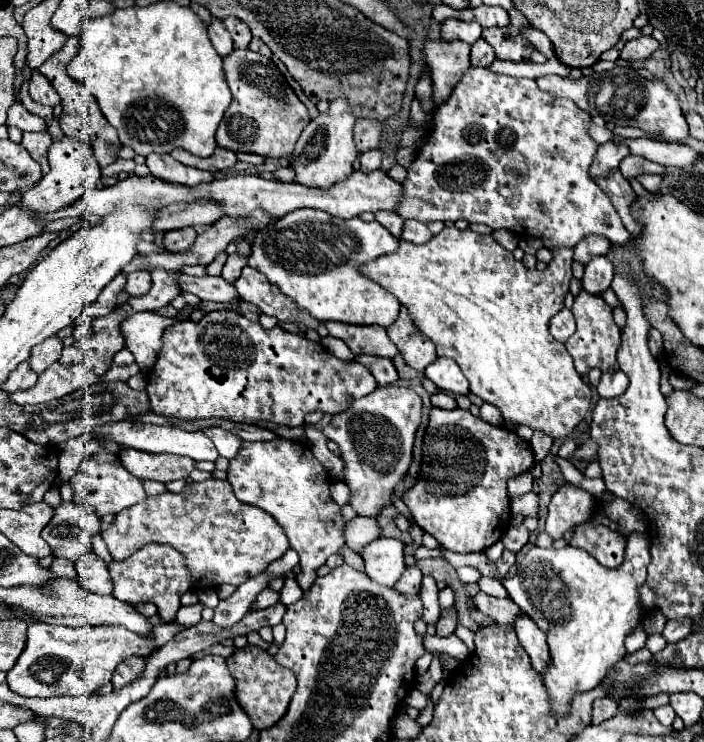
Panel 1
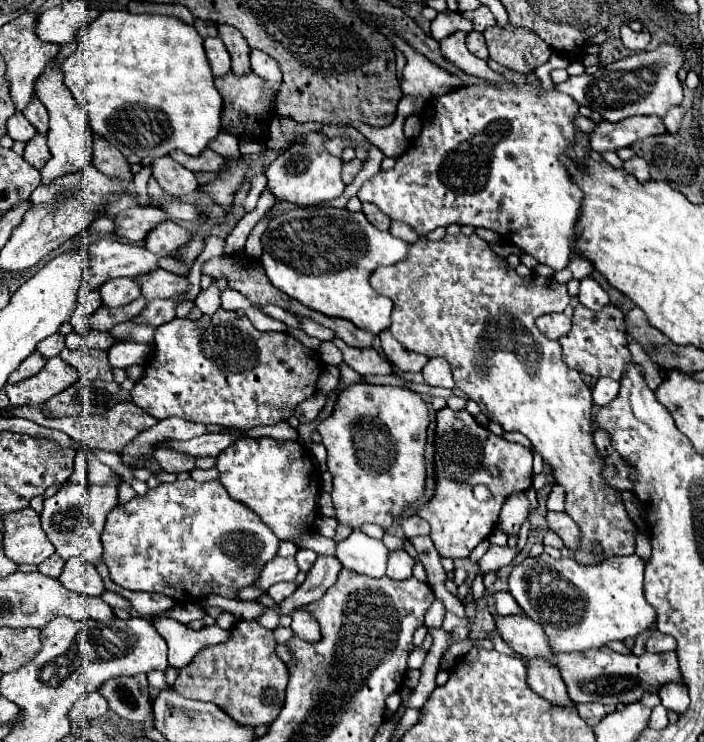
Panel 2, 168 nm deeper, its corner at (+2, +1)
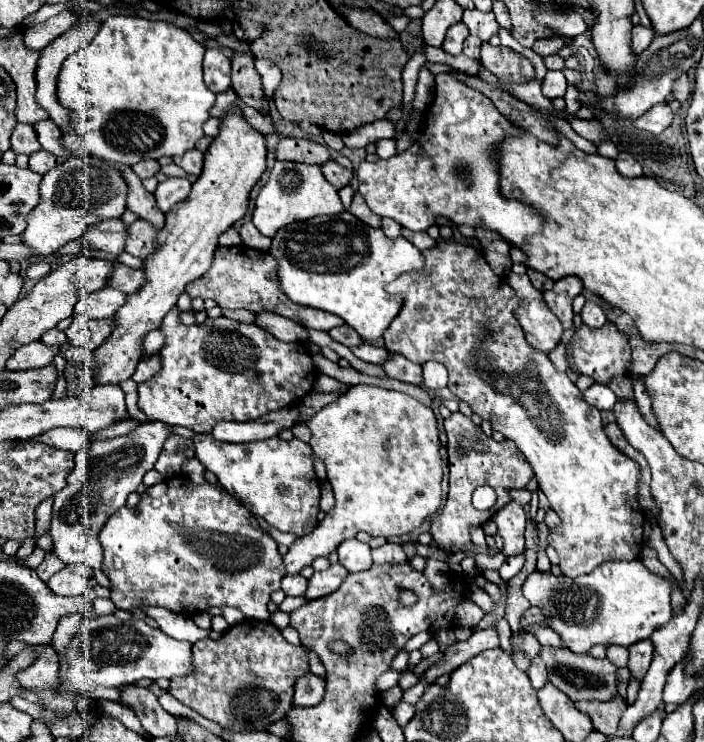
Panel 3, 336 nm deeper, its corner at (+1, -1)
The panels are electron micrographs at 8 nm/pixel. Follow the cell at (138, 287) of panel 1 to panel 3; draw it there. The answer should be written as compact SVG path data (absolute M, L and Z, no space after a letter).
M109 286L95 292L79 290L75 314L83 314L93 320L105 320L105 318L111 318L123 304L125 304L125 294Z

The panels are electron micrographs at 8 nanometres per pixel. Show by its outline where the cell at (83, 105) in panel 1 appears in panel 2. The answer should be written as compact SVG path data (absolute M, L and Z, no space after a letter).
M94 134L96 140L96 148L94 148L94 168L110 178L114 176L122 176L122 178L132 178L130 166L126 162L126 158L122 156L122 152L118 152L118 148L114 148L108 140L102 140L98 134Z

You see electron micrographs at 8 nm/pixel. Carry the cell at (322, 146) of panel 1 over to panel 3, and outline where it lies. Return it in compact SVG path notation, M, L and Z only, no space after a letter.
M275 162L267 184L261 188L253 212L253 224L263 234L273 238L279 228L291 222L303 222L323 214L339 214L343 212L343 204L337 196L337 188L333 188L325 178L319 166L297 164L297 162Z

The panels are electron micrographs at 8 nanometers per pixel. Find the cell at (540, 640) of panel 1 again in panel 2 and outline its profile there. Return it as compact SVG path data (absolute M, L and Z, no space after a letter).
M528 658L526 674L530 688L538 696L546 698L552 704L570 704L566 684L562 682L556 664L550 664L550 660L542 660L542 658Z

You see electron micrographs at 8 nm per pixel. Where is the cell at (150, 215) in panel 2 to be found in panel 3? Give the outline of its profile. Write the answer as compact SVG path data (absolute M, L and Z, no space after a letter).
M121 220L99 222L99 226L89 226L87 234L83 234L85 246L89 250L101 250L111 256L123 252L125 238L127 238L127 224L123 224Z

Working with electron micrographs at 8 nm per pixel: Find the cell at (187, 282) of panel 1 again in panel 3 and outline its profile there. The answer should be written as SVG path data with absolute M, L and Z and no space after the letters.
M123 264L115 266L115 274L111 274L111 282L107 282L107 286L115 286L117 290L123 290L125 294L139 290L143 284L145 284L143 272L123 266Z

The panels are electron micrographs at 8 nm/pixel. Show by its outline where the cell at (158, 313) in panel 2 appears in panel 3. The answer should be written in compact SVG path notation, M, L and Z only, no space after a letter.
M219 246L215 250L215 260L211 264L211 268L207 270L207 274L203 274L199 280L191 282L187 286L187 294L191 298L211 298L215 300L221 308L243 308L249 310L253 314L257 312L275 312L281 316L287 316L299 324L303 324L305 328L313 328L313 330L323 330L329 332L335 326L345 324L341 318L337 318L335 314L317 310L317 308L309 308L309 306L301 306L295 304L287 298L287 294L283 294L283 290L279 288L279 278L277 278L277 262L269 252L261 252L261 250L253 250L247 246Z

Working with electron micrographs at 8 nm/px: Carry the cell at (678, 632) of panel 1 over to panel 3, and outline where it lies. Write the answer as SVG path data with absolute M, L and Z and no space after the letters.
M649 640L635 642L635 646L629 648L629 664L627 664L627 668L631 670L631 676L635 680L643 682L643 678L645 678L645 674L649 670L651 658L653 658L653 644Z

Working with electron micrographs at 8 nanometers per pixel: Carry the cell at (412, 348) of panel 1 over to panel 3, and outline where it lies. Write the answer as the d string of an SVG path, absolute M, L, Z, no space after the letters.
M393 354L383 364L383 370L385 370L385 374L389 378L401 380L401 382L409 382L409 384L417 384L417 386L421 386L421 382L423 382L423 378L421 378L421 366L413 364L411 360L407 360L401 354Z

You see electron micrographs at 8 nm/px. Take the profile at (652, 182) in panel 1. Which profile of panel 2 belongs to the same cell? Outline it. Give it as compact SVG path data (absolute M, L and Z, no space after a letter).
M634 156L632 160L626 160L626 162L624 162L624 170L626 170L628 174L632 174L632 176L634 176L636 180L640 180L640 182L648 182L648 180L650 180L648 164L646 164L644 158Z

